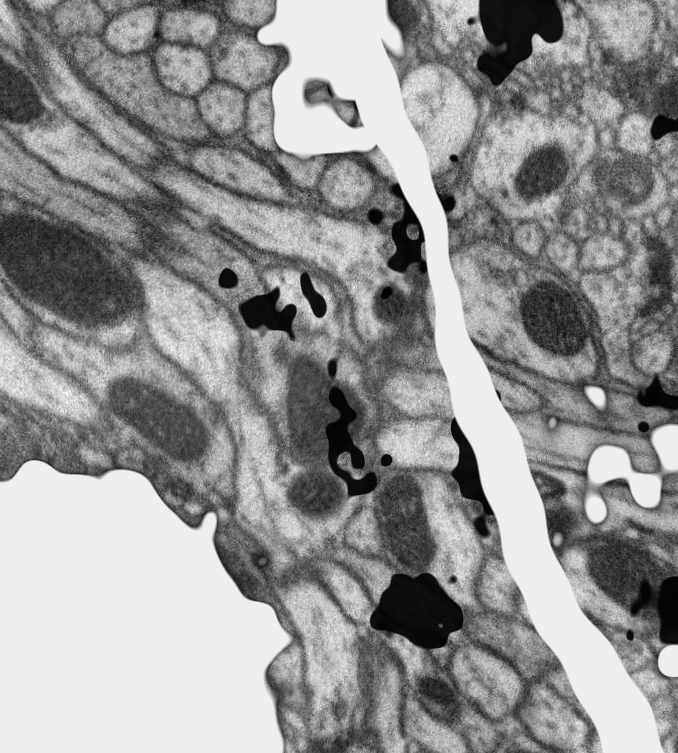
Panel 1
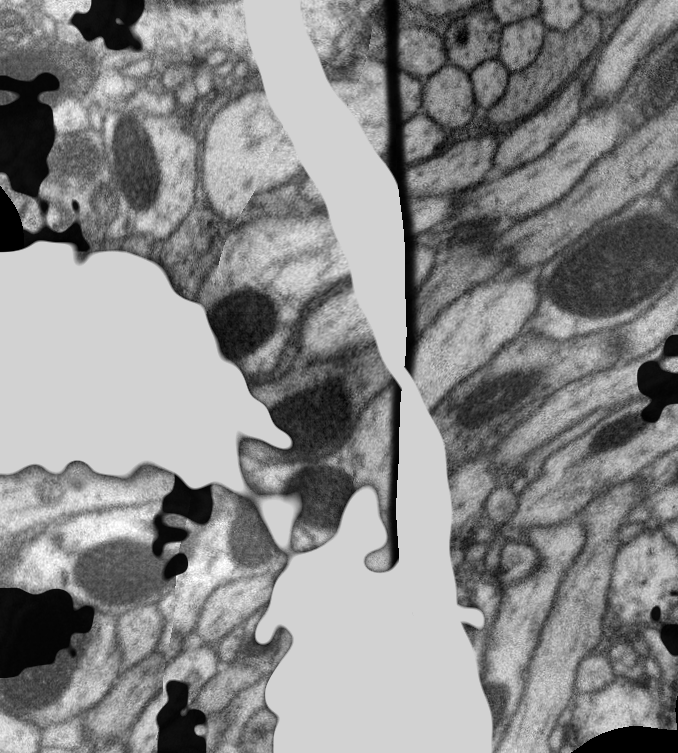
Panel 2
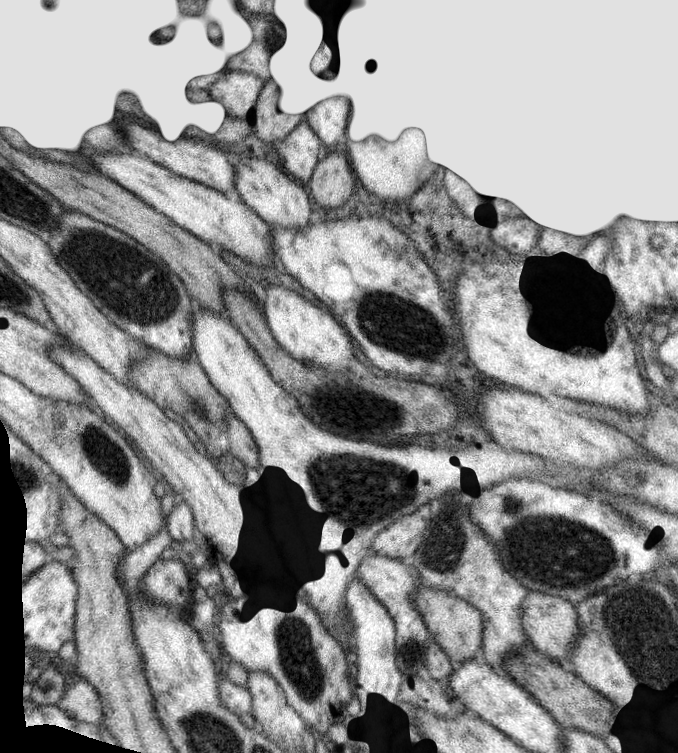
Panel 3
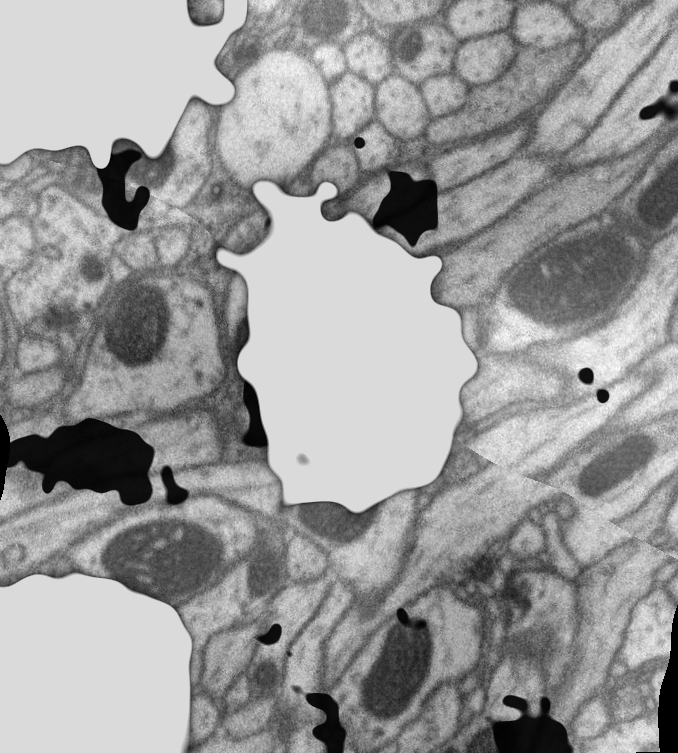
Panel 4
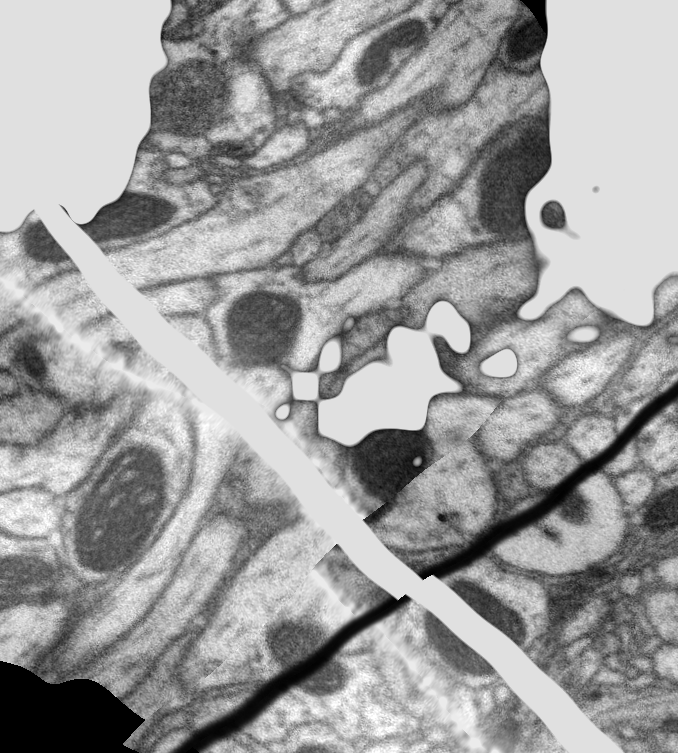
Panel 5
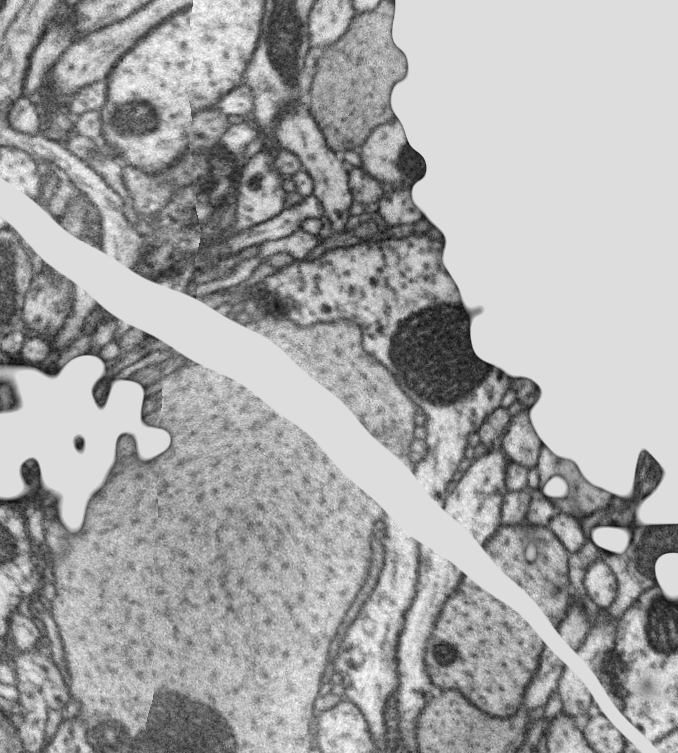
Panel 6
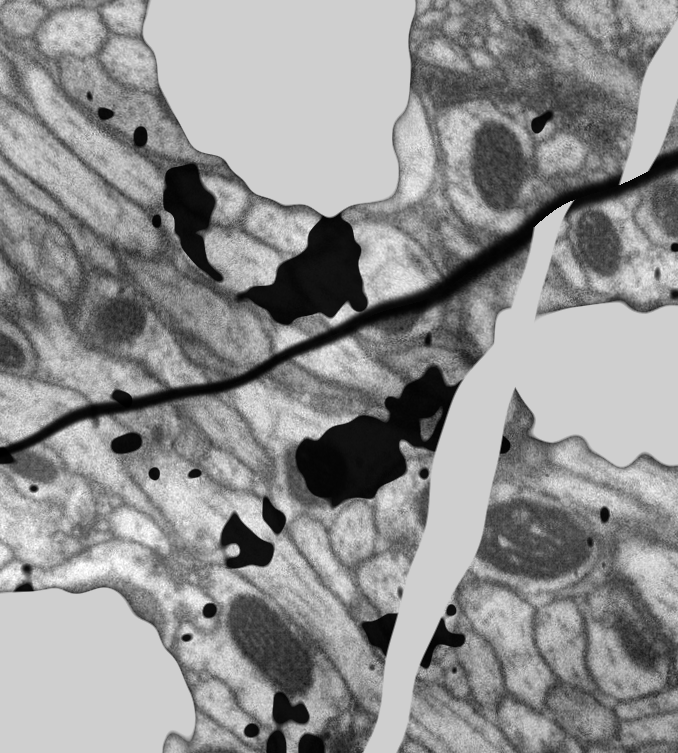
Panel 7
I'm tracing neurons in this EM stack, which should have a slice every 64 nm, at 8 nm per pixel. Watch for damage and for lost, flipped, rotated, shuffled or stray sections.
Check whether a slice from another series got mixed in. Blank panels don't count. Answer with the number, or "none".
6

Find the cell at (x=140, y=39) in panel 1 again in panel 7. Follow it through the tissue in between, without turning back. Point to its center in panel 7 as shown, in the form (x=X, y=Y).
(x=75, y=32)

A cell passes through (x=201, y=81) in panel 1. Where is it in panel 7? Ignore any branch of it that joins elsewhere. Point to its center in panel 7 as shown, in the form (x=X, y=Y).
(x=137, y=64)

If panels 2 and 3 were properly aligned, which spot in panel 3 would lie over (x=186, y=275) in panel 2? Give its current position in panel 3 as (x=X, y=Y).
(x=437, y=251)

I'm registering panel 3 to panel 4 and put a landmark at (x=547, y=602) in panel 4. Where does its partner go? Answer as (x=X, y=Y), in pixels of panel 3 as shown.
(x=156, y=592)

